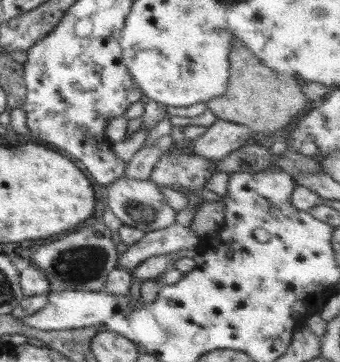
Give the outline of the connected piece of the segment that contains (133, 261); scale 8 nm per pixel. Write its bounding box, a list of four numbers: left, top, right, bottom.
[117,222,201,272]

